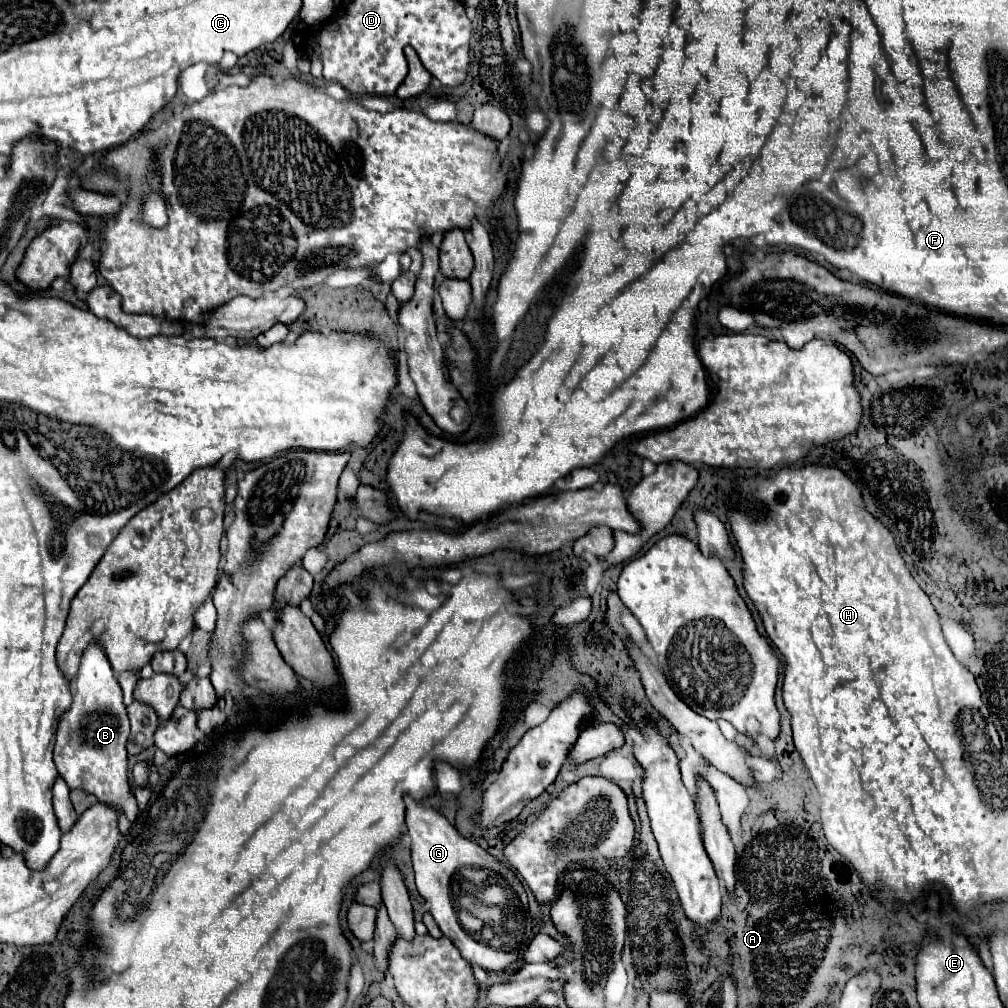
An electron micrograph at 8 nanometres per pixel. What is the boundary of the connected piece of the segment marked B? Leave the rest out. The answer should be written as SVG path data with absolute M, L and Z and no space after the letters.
M92 640L84 650L80 670L72 682L74 700L72 706L60 716L54 746L58 774L70 788L84 788L100 802L120 810L120 832L128 838L138 816L136 798L130 792L126 774L126 740L130 736L130 718L126 704L122 702L122 688L98 640Z

